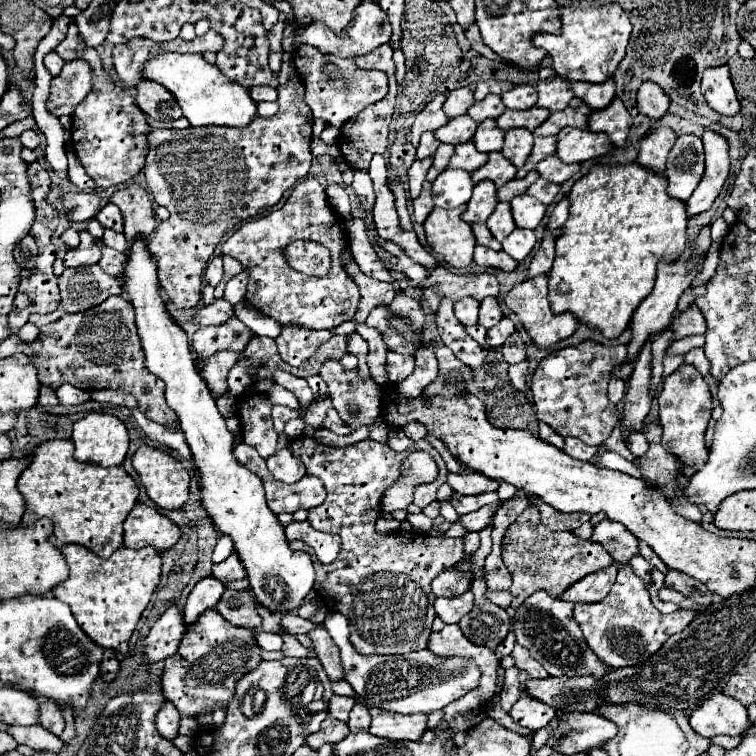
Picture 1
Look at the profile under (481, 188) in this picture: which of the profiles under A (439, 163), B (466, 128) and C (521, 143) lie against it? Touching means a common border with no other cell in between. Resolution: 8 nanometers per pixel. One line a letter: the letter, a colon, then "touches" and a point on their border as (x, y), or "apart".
A: apart
B: apart
C: apart

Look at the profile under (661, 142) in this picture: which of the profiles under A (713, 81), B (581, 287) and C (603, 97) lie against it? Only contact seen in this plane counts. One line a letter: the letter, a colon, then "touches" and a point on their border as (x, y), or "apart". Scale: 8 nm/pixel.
A: apart
B: touches (648, 168)
C: apart

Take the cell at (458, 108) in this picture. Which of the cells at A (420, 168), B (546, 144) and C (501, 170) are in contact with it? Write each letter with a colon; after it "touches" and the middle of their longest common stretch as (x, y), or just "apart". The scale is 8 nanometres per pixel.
A: apart
B: apart
C: apart

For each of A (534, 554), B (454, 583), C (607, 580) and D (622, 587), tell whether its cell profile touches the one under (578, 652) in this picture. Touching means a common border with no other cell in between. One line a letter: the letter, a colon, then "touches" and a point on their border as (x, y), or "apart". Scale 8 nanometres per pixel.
A: touches (537, 590)
B: apart
C: touches (566, 600)
D: touches (585, 640)

